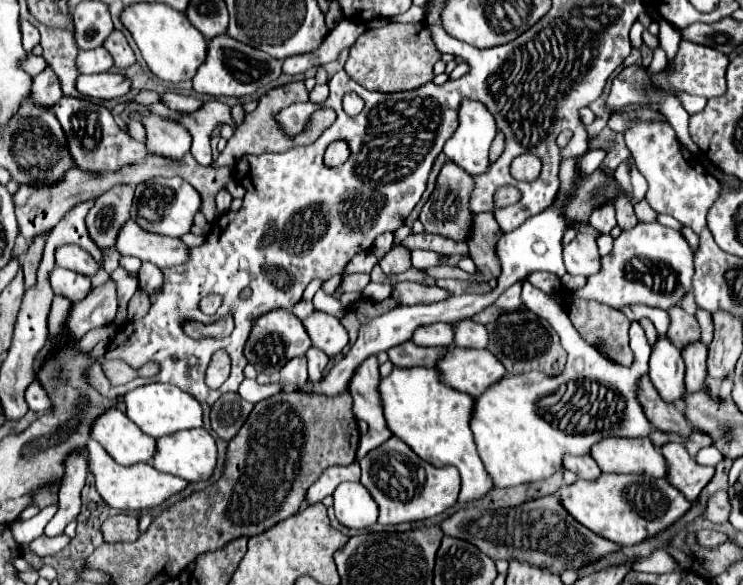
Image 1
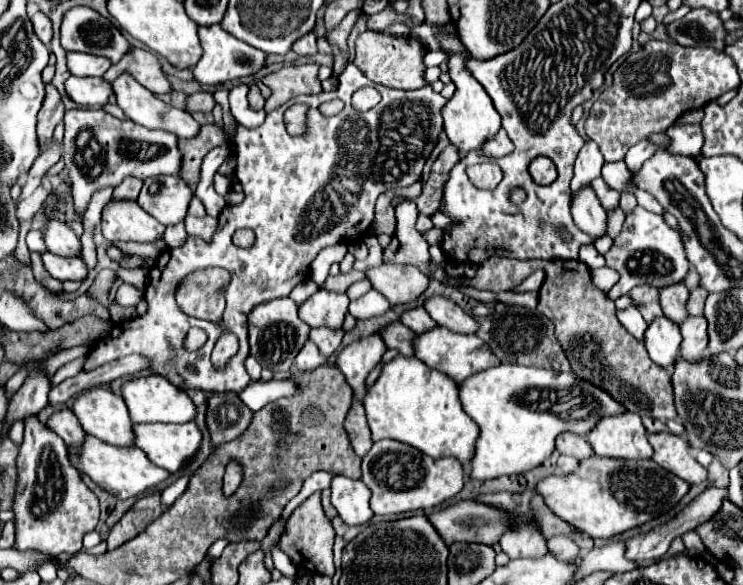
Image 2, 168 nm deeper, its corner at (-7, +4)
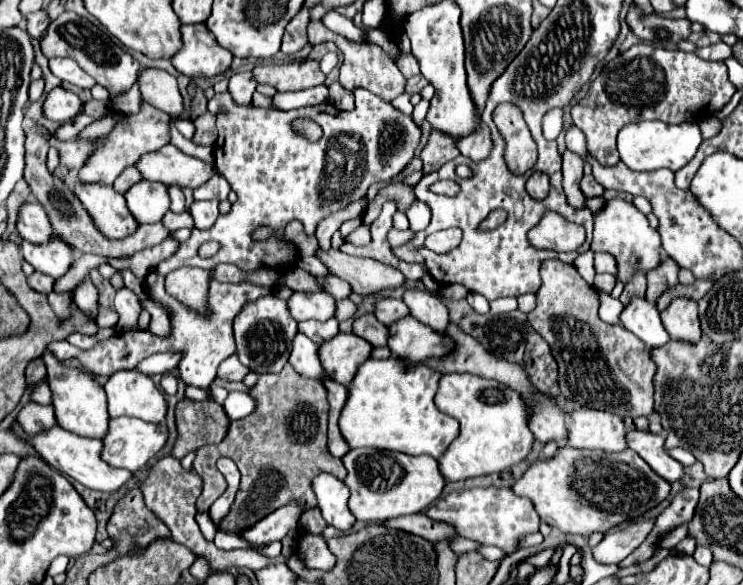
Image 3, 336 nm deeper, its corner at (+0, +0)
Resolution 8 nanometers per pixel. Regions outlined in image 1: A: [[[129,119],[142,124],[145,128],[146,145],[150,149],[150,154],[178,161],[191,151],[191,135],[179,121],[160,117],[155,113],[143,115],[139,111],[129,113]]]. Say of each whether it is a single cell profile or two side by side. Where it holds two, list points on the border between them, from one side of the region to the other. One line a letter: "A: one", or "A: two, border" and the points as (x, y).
A: one

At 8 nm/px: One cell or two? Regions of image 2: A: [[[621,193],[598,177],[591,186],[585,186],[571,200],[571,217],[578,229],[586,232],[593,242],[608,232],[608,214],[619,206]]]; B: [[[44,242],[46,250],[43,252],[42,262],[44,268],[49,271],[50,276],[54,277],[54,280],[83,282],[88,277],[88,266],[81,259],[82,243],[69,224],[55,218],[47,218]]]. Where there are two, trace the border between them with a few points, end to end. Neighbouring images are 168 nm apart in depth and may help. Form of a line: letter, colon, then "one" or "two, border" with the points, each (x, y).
A: two, border (591, 185), (591, 189), (597, 196), (599, 203), (607, 211)
B: two, border (46, 250), (61, 256), (80, 257)

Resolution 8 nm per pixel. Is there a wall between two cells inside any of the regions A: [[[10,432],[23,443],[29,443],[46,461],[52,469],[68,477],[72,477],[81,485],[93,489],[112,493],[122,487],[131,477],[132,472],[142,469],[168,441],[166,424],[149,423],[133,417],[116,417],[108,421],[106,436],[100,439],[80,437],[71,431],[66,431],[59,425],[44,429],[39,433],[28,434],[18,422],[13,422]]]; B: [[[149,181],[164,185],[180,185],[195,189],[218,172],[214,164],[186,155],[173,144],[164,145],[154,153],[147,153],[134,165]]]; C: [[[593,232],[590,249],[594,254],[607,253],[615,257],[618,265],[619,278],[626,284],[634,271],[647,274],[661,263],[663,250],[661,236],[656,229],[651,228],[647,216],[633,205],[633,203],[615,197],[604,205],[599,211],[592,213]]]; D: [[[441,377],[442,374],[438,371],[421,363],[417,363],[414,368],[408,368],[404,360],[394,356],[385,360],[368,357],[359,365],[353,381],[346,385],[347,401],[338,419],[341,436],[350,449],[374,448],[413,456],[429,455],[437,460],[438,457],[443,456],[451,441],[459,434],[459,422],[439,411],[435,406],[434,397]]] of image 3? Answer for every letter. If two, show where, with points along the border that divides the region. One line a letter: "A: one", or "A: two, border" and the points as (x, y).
A: two, border (102, 440), (101, 458), (111, 465), (126, 468), (131, 472)
B: one
C: one
D: one

